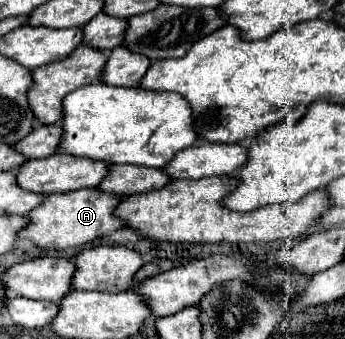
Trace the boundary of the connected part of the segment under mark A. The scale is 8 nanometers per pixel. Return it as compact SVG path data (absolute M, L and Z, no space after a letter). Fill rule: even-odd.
M85 188L85 190L73 190L65 194L49 194L43 198L41 206L29 212L29 224L21 228L19 238L31 240L39 248L55 248L55 250L65 250L73 246L83 246L101 234L113 232L117 228L123 228L123 224L113 218L113 210L117 206L119 196L105 194L95 188Z

